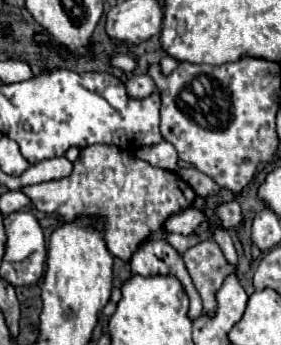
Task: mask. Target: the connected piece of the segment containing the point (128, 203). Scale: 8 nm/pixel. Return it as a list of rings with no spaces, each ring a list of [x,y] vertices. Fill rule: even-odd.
[[[113,145],[83,147],[69,177],[31,185],[21,191],[29,195],[39,211],[55,213],[65,221],[71,221],[77,215],[103,217],[105,221],[101,227],[105,229],[107,247],[123,261],[129,261],[151,233],[159,231],[173,213],[191,207],[197,197],[193,189],[173,171],[153,167],[137,157],[129,157],[127,151]]]

